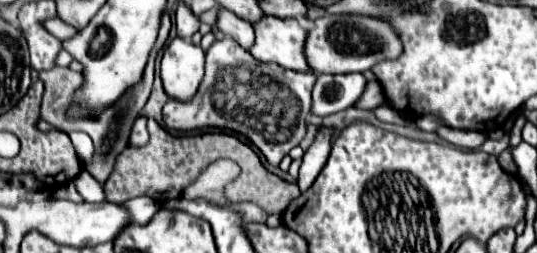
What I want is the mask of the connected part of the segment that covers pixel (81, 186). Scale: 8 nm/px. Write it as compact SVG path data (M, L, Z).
M81 171L75 177L75 187L77 191L83 195L85 201L93 201L93 203L103 203L105 199L105 191L103 185L99 185L99 181L95 181L95 177L89 171Z

